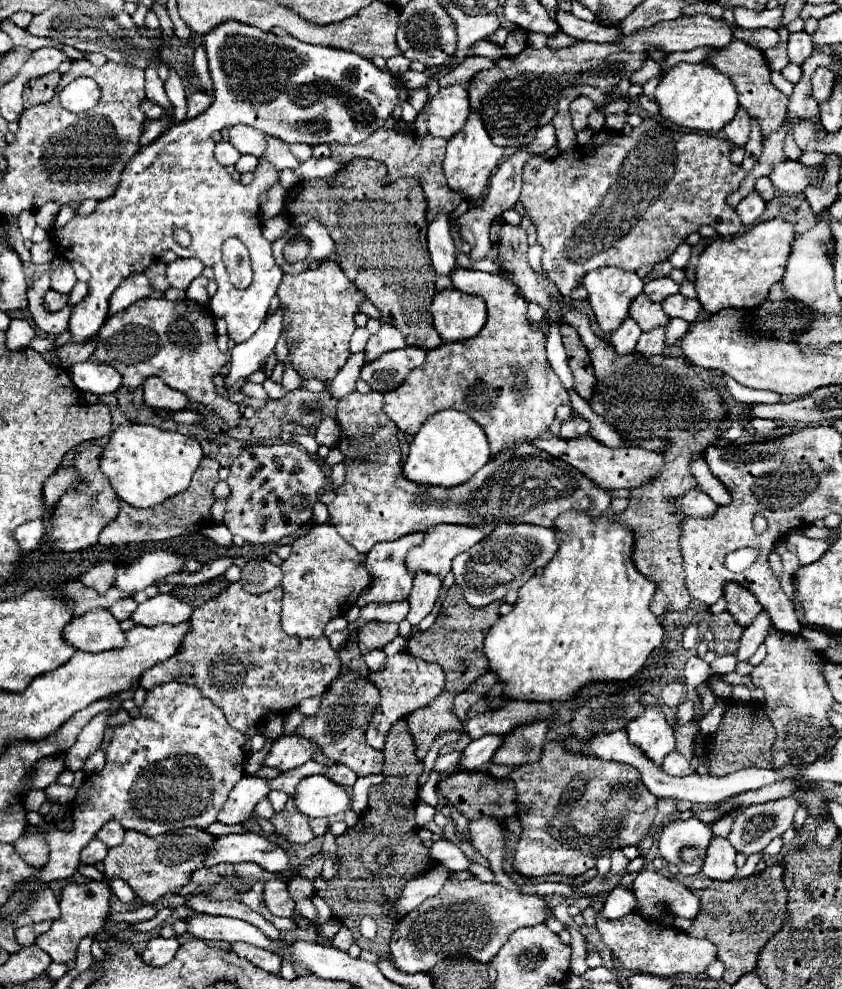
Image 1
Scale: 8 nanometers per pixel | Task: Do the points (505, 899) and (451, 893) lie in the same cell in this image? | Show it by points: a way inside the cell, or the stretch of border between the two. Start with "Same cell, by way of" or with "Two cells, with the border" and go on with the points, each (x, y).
Same cell, by way of (494, 902)

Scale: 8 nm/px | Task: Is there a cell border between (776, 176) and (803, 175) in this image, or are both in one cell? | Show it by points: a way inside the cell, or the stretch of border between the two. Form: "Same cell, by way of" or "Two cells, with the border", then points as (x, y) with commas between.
Same cell, by way of (790, 177)

